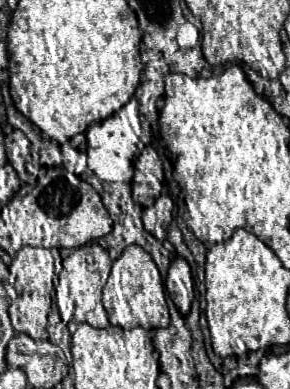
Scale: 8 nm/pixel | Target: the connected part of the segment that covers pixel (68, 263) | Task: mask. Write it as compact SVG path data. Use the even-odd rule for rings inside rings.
M97 242L77 248L63 260L63 269L58 276L58 285L55 288L56 304L63 322L87 322L93 328L107 328L109 320L105 308L101 304L101 290L107 282L111 272L111 258L105 248Z

